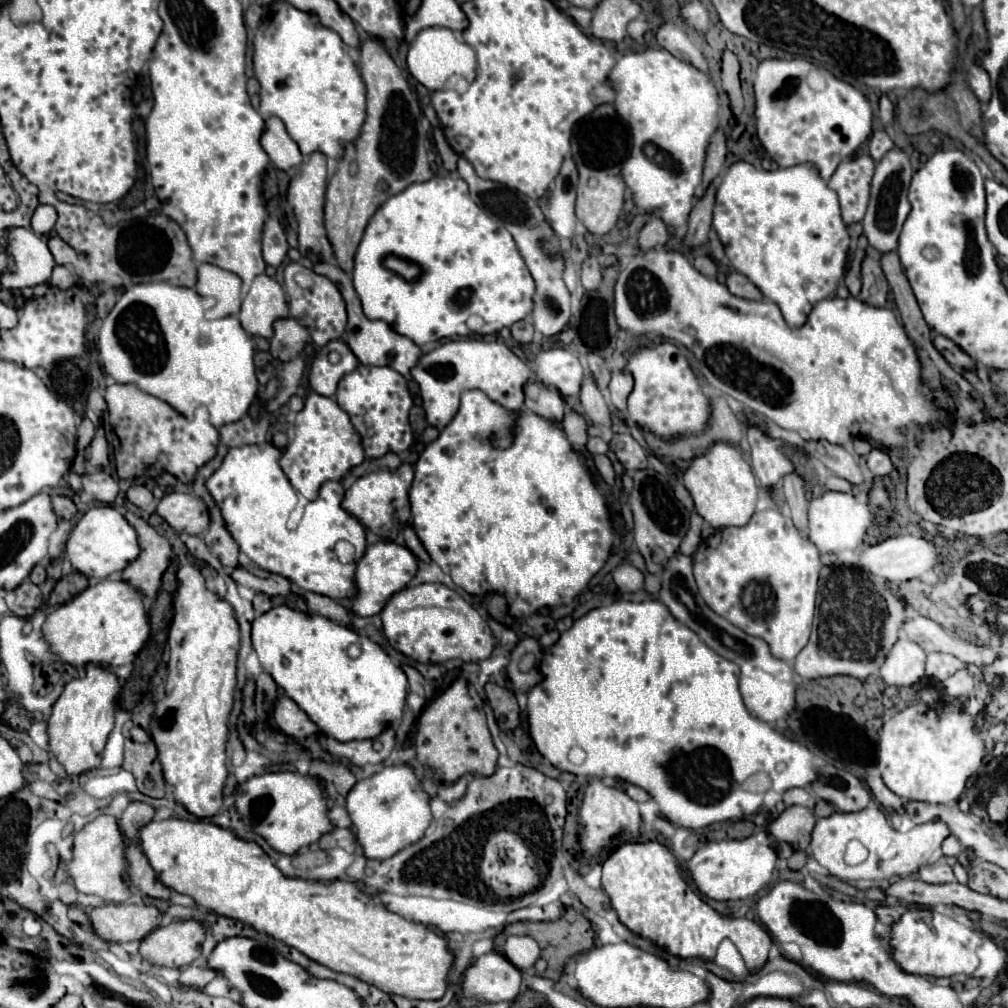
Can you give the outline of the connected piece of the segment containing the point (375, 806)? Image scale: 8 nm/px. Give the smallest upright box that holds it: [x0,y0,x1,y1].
[346,765,432,859]

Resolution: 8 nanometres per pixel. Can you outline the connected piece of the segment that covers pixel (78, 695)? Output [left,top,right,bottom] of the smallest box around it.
[46,665,118,777]

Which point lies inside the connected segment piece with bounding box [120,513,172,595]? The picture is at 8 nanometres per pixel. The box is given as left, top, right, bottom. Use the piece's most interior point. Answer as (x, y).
(145, 573)

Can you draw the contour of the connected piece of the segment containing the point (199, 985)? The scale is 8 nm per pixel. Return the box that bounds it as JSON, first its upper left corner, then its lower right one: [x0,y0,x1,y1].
[180,967,218,989]

